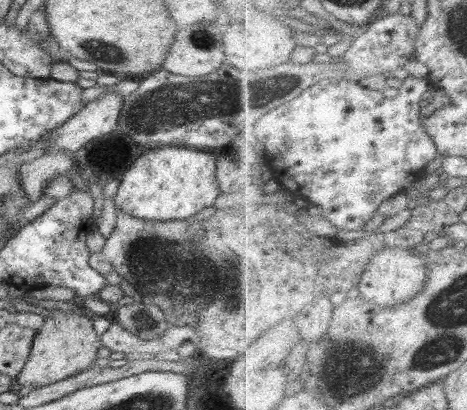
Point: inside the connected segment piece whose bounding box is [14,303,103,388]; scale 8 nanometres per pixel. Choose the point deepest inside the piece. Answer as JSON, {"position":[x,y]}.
{"position":[66,344]}

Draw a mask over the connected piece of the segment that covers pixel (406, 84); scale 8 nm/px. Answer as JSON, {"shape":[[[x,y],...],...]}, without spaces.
{"shape":[[[409,75],[405,78],[405,80],[402,81],[402,86],[400,87],[399,94],[396,97],[392,98],[386,98],[384,94],[382,93],[382,90],[374,90],[370,89],[369,87],[362,86],[361,83],[358,83],[357,81],[353,80],[345,80],[340,79],[339,81],[336,81],[334,79],[329,78],[323,78],[320,82],[317,82],[316,84],[313,84],[310,88],[306,89],[306,92],[302,94],[302,96],[298,96],[296,100],[292,100],[292,102],[288,102],[288,104],[284,104],[284,106],[280,106],[280,108],[276,108],[276,110],[271,110],[256,124],[256,136],[254,138],[260,138],[262,140],[262,144],[260,142],[256,142],[256,144],[246,144],[250,145],[252,148],[257,150],[259,160],[261,162],[262,167],[265,169],[267,175],[269,176],[272,183],[277,184],[278,186],[284,186],[286,188],[292,189],[296,194],[298,194],[298,201],[302,202],[304,204],[314,204],[315,206],[319,207],[322,211],[322,215],[324,216],[324,219],[332,222],[339,230],[362,230],[368,222],[370,222],[370,219],[375,217],[377,215],[378,209],[384,202],[387,200],[390,200],[391,198],[394,198],[394,196],[398,196],[402,192],[406,192],[407,189],[412,187],[420,178],[422,178],[425,174],[426,168],[428,168],[428,164],[432,162],[432,160],[436,160],[438,156],[441,155],[441,152],[439,151],[438,145],[436,144],[436,141],[434,141],[434,137],[428,133],[428,129],[426,129],[426,125],[424,125],[425,118],[427,117],[427,114],[424,113],[424,107],[420,106],[420,102],[424,100],[424,92],[429,90],[429,88],[432,88],[431,79],[429,76],[418,78],[418,76],[412,76]]]}

